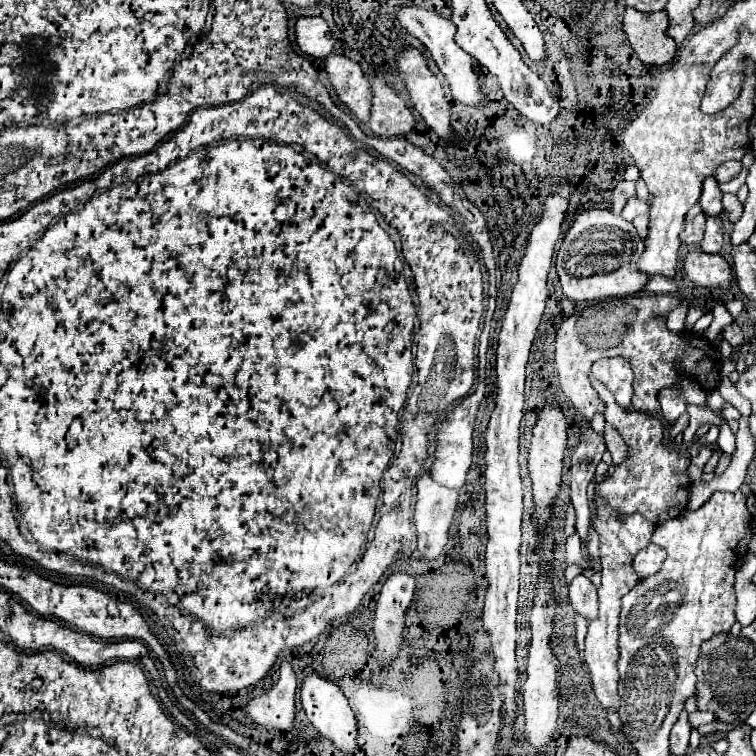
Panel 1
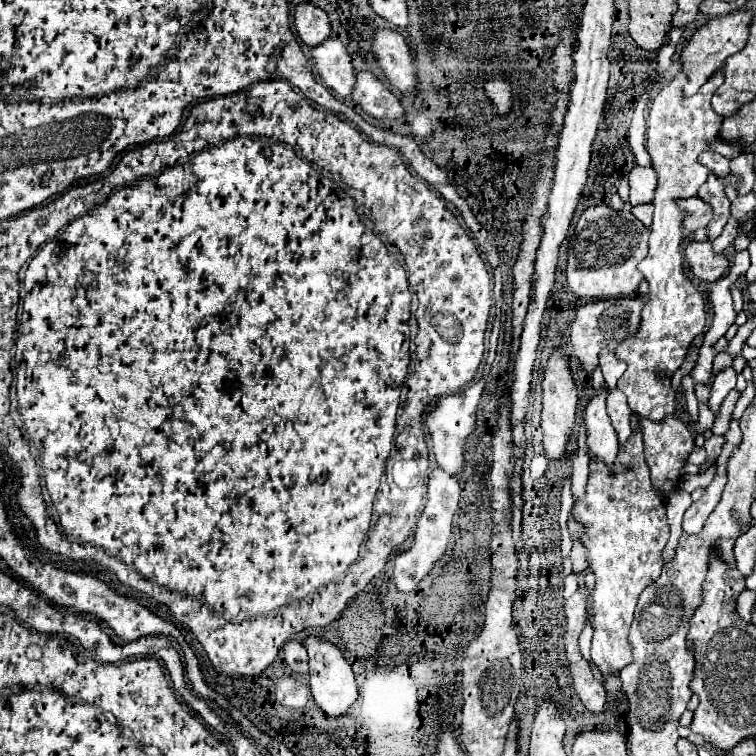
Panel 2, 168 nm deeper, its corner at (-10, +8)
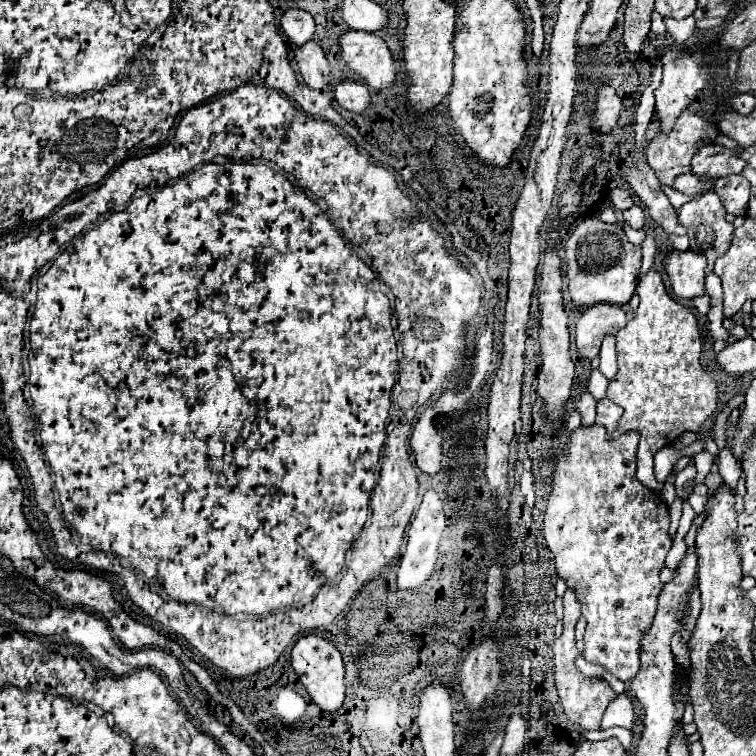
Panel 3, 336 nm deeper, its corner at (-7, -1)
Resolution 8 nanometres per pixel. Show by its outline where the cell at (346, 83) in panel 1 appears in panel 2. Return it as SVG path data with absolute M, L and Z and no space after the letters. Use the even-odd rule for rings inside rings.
M325 39L325 43L311 49L311 57L323 85L339 97L349 99L355 83L355 69L345 45L337 39Z

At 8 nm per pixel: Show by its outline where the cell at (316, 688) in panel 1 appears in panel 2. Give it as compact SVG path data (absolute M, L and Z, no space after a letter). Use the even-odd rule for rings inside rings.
M309 635L303 641L303 647L309 651L309 687L311 687L315 703L331 717L339 717L347 713L347 709L357 699L357 683L355 683L351 665L345 661L343 653L333 643L325 641L323 637L313 637L313 635Z

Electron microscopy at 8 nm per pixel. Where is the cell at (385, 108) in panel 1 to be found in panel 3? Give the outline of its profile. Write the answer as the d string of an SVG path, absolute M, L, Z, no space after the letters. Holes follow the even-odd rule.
M344 80L344 82L338 82L334 86L334 96L336 96L336 102L350 110L350 112L356 112L356 114L362 114L370 108L372 104L372 98L370 98L370 92L368 92L368 86L358 82L358 80Z

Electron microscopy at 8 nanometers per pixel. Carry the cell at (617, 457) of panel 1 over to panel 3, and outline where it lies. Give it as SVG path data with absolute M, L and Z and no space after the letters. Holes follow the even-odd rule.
M604 398L604 400L598 402L598 410L596 412L598 412L596 414L596 424L604 426L608 430L608 434L614 434L614 430L618 428L620 418L624 414L624 410L618 404L614 404L612 400Z

